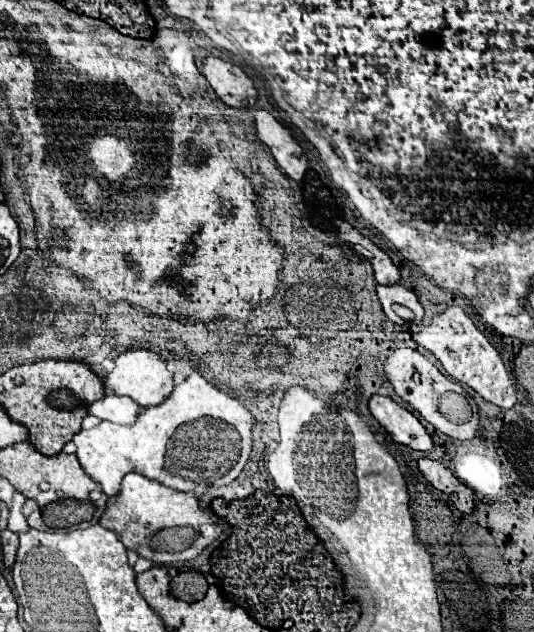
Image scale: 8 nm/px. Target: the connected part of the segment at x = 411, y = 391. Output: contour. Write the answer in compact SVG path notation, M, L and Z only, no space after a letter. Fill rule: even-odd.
M397 348L393 350L387 358L385 358L385 378L391 382L393 390L397 392L397 396L401 396L403 402L407 402L415 412L419 412L435 430L447 434L449 438L457 438L457 440L471 440L477 434L477 418L469 420L465 426L453 426L449 420L445 420L439 410L437 410L437 398L445 392L445 390L463 390L461 384L453 382L451 378L447 378L445 374L439 372L439 368L429 362L425 356L421 356L417 350L411 348Z

